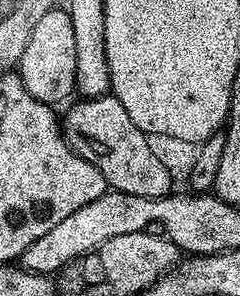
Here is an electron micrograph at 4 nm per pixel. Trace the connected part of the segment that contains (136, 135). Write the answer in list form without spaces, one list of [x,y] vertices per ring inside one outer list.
[[[108,92],[99,98],[83,98],[78,101],[72,101],[66,107],[67,115],[61,118],[63,139],[71,145],[74,154],[96,166],[101,176],[105,176],[110,189],[153,198],[172,193],[171,174],[166,164],[151,151],[147,143],[150,142],[148,135],[137,129],[133,120],[129,120],[121,100],[117,100],[114,93]]]

